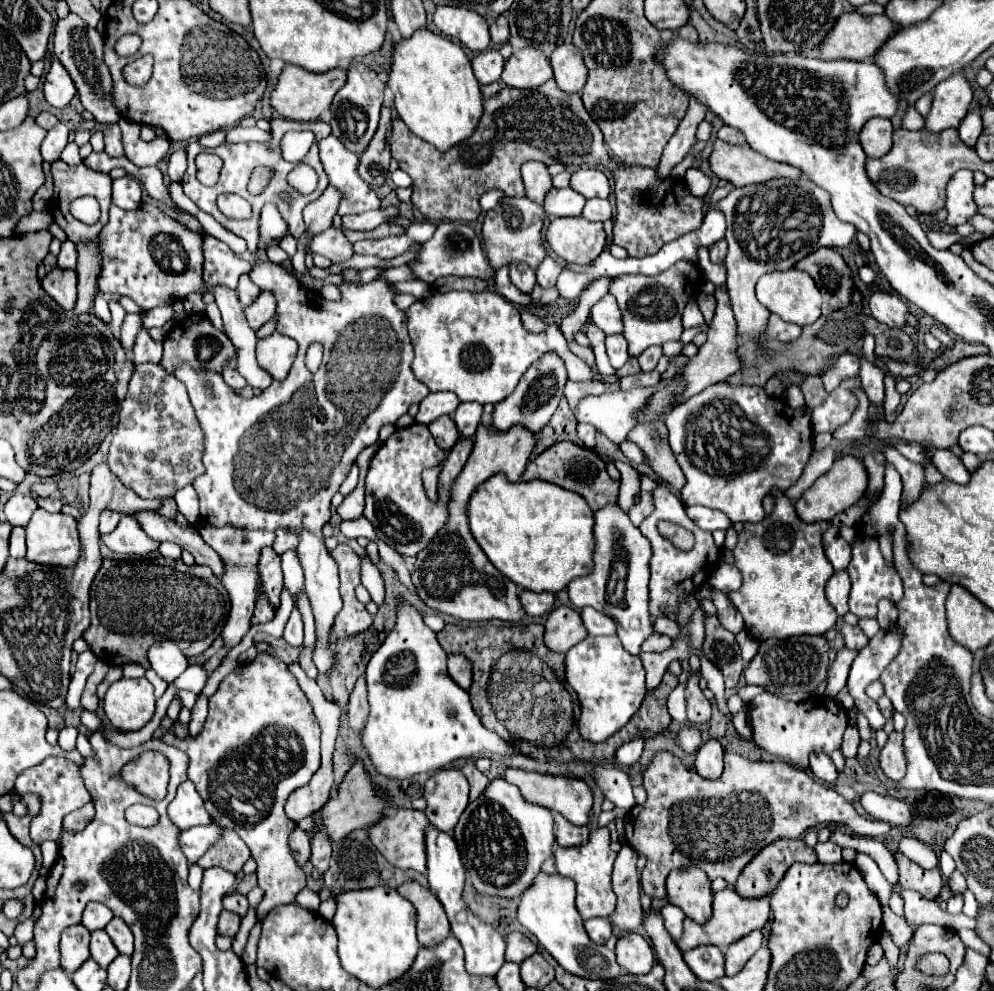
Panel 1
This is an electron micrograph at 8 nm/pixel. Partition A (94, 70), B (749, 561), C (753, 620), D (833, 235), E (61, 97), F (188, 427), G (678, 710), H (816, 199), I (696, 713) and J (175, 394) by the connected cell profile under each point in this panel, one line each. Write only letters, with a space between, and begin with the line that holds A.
A
B C
D H
E
F J
G
I

